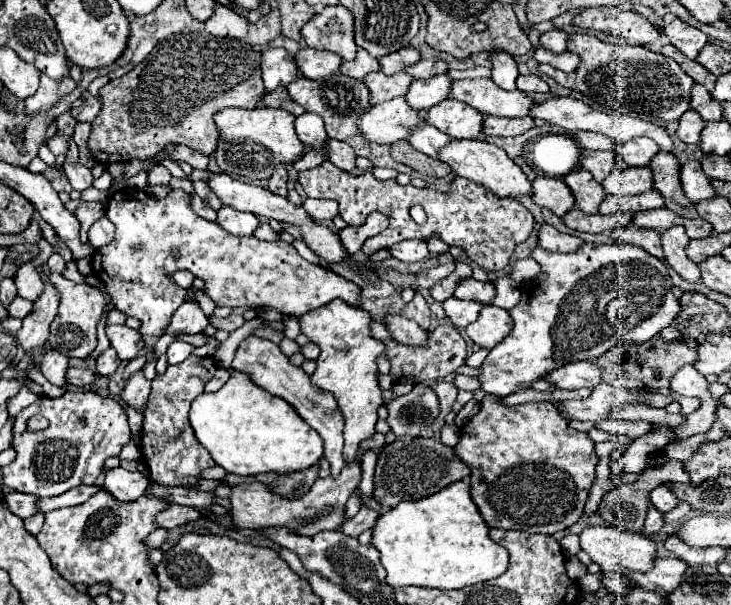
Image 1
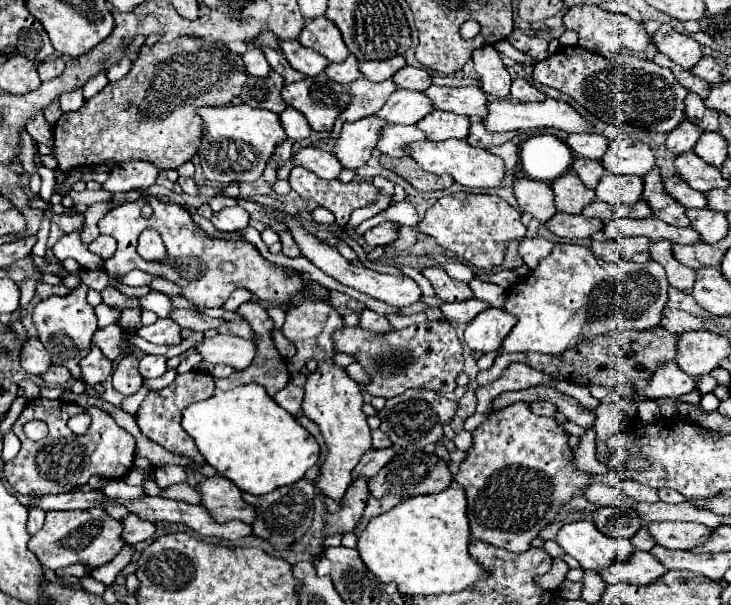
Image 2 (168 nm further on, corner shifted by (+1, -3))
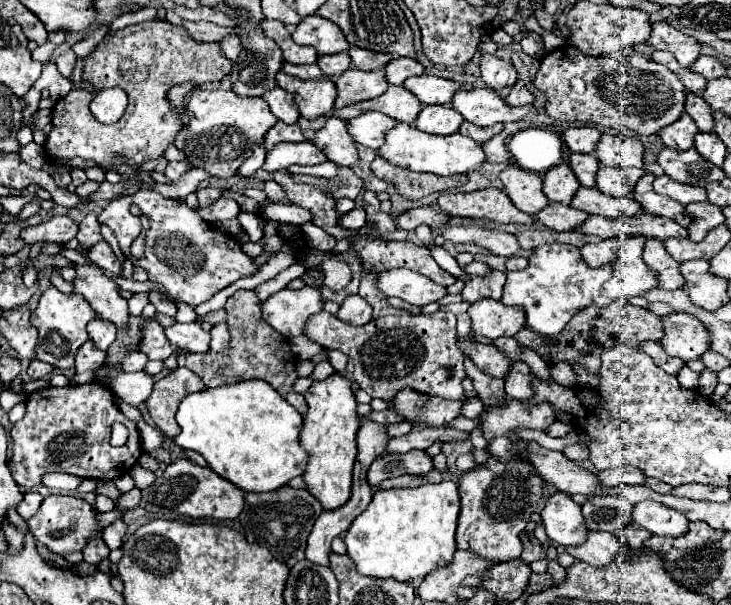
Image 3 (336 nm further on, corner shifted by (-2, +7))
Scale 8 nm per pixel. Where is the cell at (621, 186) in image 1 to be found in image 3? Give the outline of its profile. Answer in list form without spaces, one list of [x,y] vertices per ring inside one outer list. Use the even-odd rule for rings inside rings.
[[[601,166],[599,172],[597,172],[595,188],[601,190],[603,194],[623,198],[623,196],[633,194],[633,188],[635,188],[637,180],[643,174],[645,172],[641,168],[609,168],[609,166]]]

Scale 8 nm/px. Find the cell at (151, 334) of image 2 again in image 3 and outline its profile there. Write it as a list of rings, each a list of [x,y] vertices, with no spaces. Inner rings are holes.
[[[157,318],[143,320],[139,350],[149,356],[149,360],[165,360],[175,350],[169,340],[165,340],[165,328],[157,322]]]

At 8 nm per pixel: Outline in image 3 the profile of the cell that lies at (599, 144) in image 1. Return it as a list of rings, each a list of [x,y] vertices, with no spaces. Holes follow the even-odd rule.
[[[579,126],[579,128],[567,128],[563,132],[563,140],[569,146],[571,152],[591,154],[597,146],[597,140],[601,138],[601,130],[593,126]]]

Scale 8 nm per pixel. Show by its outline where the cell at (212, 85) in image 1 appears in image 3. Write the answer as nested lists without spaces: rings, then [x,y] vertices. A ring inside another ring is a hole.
[[[149,20],[117,30],[111,38],[105,38],[83,64],[83,78],[91,80],[95,90],[113,86],[123,88],[129,96],[129,106],[121,120],[115,124],[103,124],[89,110],[89,102],[95,94],[87,90],[71,90],[53,106],[53,128],[47,134],[45,150],[51,160],[69,160],[79,156],[95,160],[103,170],[115,170],[119,174],[133,174],[131,166],[141,166],[143,162],[161,158],[165,150],[173,146],[175,136],[183,130],[185,124],[181,114],[167,98],[167,92],[173,86],[183,82],[195,86],[221,82],[233,68],[233,62],[227,60],[217,42],[197,42],[189,36],[185,26],[161,20]],[[117,154],[127,156],[129,164],[119,164]]]

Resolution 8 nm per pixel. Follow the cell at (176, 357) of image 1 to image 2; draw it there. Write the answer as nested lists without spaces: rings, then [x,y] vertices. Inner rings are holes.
[[[144,356],[138,364],[138,372],[142,378],[158,378],[166,372],[166,358],[164,356]]]

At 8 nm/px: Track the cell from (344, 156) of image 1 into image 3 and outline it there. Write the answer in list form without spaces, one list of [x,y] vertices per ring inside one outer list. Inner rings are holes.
[[[281,142],[277,144],[265,158],[263,162],[263,170],[275,172],[275,170],[283,170],[291,164],[323,164],[325,162],[325,154],[321,154],[321,150],[313,144],[313,142]]]

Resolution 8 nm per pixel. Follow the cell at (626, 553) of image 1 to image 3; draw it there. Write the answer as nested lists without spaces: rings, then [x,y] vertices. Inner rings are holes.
[[[557,492],[547,500],[541,518],[547,536],[557,544],[577,546],[585,542],[585,536],[589,534],[585,518],[581,516],[581,506],[575,504],[565,492]]]

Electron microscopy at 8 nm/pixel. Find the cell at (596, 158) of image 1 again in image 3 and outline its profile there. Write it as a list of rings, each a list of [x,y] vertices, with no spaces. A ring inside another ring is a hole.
[[[571,154],[569,166],[573,168],[581,186],[595,186],[595,174],[599,164],[593,154]]]

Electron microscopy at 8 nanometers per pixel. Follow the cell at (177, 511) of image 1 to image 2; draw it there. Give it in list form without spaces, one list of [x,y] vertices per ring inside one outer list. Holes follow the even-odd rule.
[[[134,514],[128,516],[128,518],[124,518],[124,520],[122,520],[122,526],[124,526],[124,530],[122,530],[120,538],[122,538],[122,542],[128,544],[128,546],[138,544],[138,542],[142,542],[142,540],[148,540],[148,538],[154,534],[154,524],[152,524],[152,522],[146,522],[146,520],[140,520],[140,518],[134,516]]]

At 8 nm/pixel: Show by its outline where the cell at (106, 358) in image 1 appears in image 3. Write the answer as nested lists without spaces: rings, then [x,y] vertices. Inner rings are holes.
[[[87,340],[77,356],[75,356],[75,370],[77,374],[71,378],[71,384],[89,384],[95,380],[95,372],[99,372],[103,366],[107,366],[107,354],[99,350],[91,340]]]

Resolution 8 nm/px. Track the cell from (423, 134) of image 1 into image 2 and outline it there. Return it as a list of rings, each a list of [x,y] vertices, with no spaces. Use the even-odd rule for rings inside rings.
[[[388,124],[380,130],[380,138],[376,142],[376,150],[382,154],[402,158],[406,156],[406,146],[410,142],[426,140],[426,136],[416,126],[400,126],[400,124]]]

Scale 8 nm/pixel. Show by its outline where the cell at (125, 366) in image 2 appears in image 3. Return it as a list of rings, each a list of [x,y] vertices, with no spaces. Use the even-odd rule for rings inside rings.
[[[75,266],[77,276],[73,280],[73,290],[83,294],[91,308],[97,312],[101,320],[109,320],[117,326],[117,330],[129,330],[129,312],[127,300],[119,294],[119,288],[113,280],[109,280],[101,270],[93,266]]]

